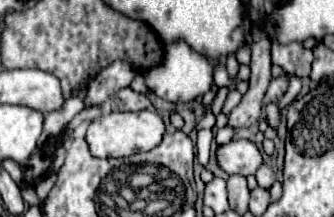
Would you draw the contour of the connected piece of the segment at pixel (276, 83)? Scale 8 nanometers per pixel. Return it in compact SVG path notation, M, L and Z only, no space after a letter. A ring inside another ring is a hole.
M282 76L282 78L274 78L274 80L270 82L270 86L268 86L268 92L266 92L264 104L278 102L278 100L282 98L282 94L286 92L286 88L288 88L288 80L286 80L286 76Z

